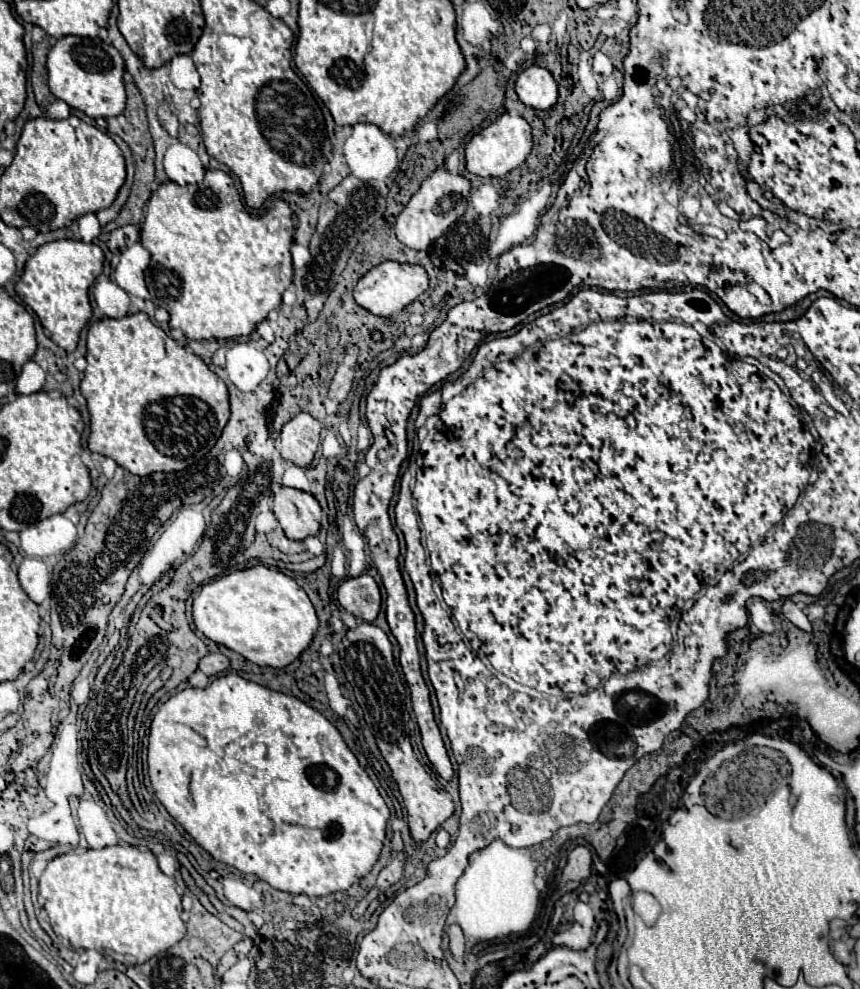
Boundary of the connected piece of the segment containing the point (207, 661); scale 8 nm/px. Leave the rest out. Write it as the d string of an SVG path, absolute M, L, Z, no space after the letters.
M206 654L202 660L200 660L200 666L198 666L206 676L216 676L220 672L226 672L230 668L230 660L224 656L224 654Z

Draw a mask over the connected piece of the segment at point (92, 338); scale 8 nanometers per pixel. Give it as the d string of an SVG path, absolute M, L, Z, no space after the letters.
M128 314L120 320L102 318L88 328L88 368L82 378L82 394L88 400L90 428L88 448L114 458L132 474L148 476L152 472L178 472L206 456L220 438L228 418L226 384L198 358L176 344L148 314Z

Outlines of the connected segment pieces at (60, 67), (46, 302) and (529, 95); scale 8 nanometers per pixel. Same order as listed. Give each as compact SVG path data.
M64 36L50 48L48 60L48 86L50 92L64 100L70 108L82 110L90 118L108 118L124 112L126 88L124 88L124 60L120 52L100 38Z
M56 240L40 246L24 266L24 274L16 282L18 296L36 312L50 338L64 350L72 352L78 346L82 328L92 316L88 290L102 274L104 252L96 244L80 240Z
M530 66L516 80L518 98L534 110L550 110L558 100L558 88L546 68Z

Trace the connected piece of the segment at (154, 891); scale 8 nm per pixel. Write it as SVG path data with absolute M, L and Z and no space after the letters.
M106 846L100 850L76 850L62 854L48 862L40 878L38 892L56 936L66 938L74 948L98 950L126 966L144 964L186 936L186 924L180 918L182 904L176 892L176 882L174 878L162 874L156 856L146 848Z

